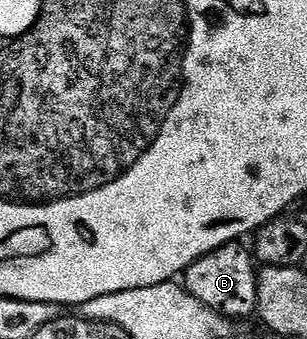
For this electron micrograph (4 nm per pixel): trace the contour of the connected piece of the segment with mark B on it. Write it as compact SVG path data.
M229 241L226 245L216 247L216 251L208 251L208 255L193 261L184 274L185 289L193 297L200 299L204 307L227 319L253 318L258 311L256 287L259 266L255 262L253 252L244 246L242 241Z

